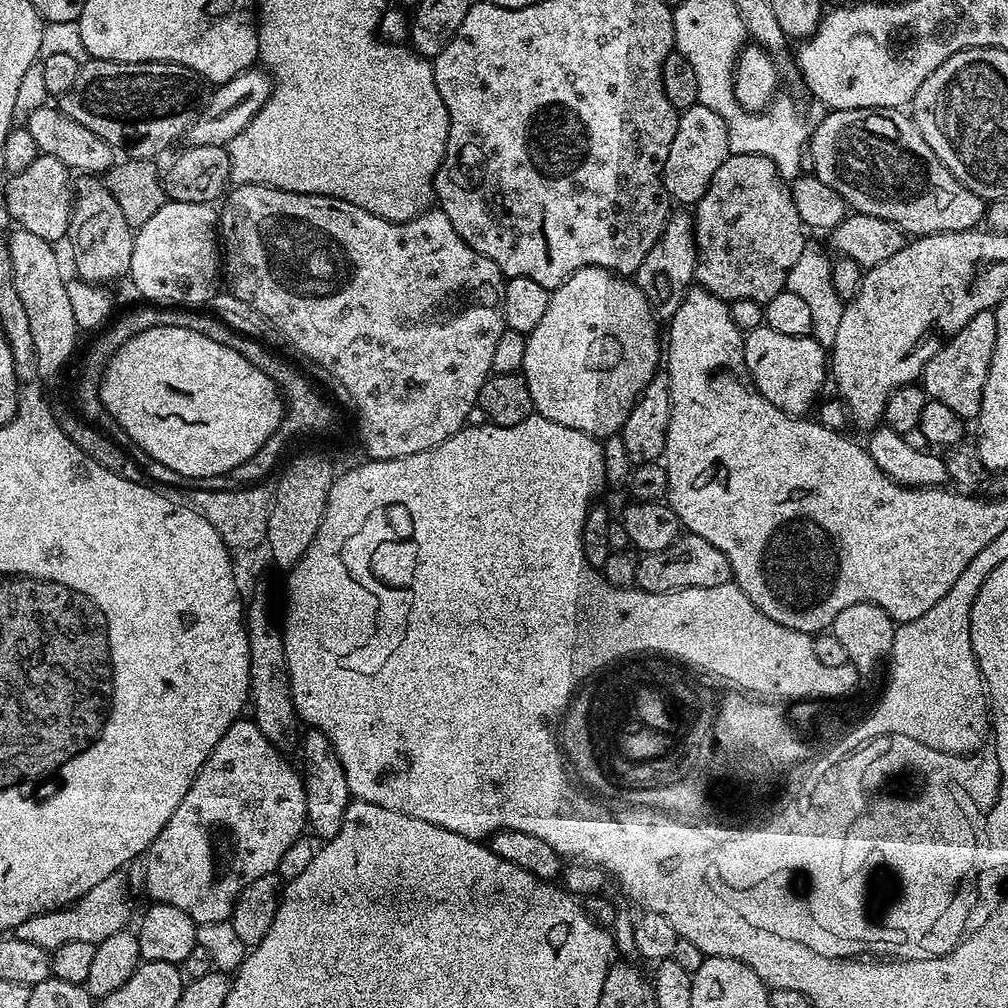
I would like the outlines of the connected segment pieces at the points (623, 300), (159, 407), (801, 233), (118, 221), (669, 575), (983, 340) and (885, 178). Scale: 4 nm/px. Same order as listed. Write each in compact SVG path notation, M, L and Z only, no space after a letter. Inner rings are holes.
M591 264L566 278L550 292L550 306L534 330L527 333L526 358L522 374L530 386L533 409L539 415L582 430L597 438L607 438L623 428L640 391L658 375L662 364L662 336L656 333L657 317L642 290L631 279Z
M182 326L142 330L120 347L104 369L100 401L115 427L120 427L141 448L143 455L162 462L162 466L170 466L174 474L188 482L221 476L234 470L234 466L242 466L246 458L254 458L266 438L280 427L285 409L278 385L262 374L254 362L246 362L238 350Z
M757 152L729 154L726 162L718 166L706 194L694 205L696 226L696 274L695 283L729 302L738 298L750 298L765 305L770 298L787 287L790 267L808 243L805 226L794 207L791 189L778 174L774 162Z
M80 174L75 177L68 236L72 240L72 260L76 263L75 275L79 279L108 286L111 280L129 275L135 244L134 229L126 222L118 202L114 202L114 194L110 194L107 183L99 175Z
M681 534L666 550L643 553L636 562L635 587L644 592L662 594L687 588L709 588L733 583L730 562L718 546L710 546L706 538Z
M991 311L974 314L974 318L970 318L970 322L962 326L962 330L958 330L958 334L945 340L938 354L934 354L930 362L926 362L922 373L922 387L927 392L929 400L937 400L942 402L942 406L950 406L950 410L954 410L954 414L958 414L965 422L975 421L982 410L986 374L990 374L990 358L994 354L994 338L998 338L998 322L995 311Z
M837 108L829 111L820 125L810 132L811 171L830 190L838 190L845 205L853 213L870 214L894 222L909 237L929 236L943 232L971 232L985 219L986 201L974 190L962 186L946 166L926 146L926 138L918 130L907 111L898 108Z

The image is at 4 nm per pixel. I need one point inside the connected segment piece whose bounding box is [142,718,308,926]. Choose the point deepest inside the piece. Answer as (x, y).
(246, 807)

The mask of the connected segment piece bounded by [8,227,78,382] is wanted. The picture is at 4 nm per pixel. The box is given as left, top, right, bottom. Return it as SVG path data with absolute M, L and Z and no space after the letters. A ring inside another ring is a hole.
M17 227L8 233L8 250L14 290L22 298L22 306L30 321L30 335L34 338L34 350L38 354L38 374L41 381L56 380L64 372L64 367L72 360L76 348L78 329L74 322L74 309L66 295L66 275L60 269L53 241L38 238L30 230Z

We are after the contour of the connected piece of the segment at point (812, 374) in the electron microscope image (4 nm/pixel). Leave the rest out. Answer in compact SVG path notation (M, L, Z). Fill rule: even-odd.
M761 326L747 332L744 338L744 361L748 374L756 383L756 389L764 395L778 410L791 416L803 417L821 399L820 391L824 388L824 375L830 372L830 360L826 355L825 345L817 342L815 336L795 336L794 334L778 334L778 330L770 330Z

